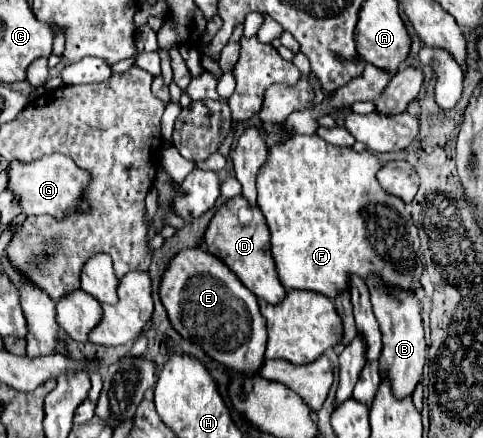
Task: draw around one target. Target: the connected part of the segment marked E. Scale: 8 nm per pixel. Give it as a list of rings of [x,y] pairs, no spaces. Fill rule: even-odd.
[[[205,248],[181,250],[167,266],[159,288],[173,328],[185,340],[197,344],[207,356],[225,364],[237,374],[255,376],[265,362],[267,330],[259,312],[259,300],[233,272]]]

